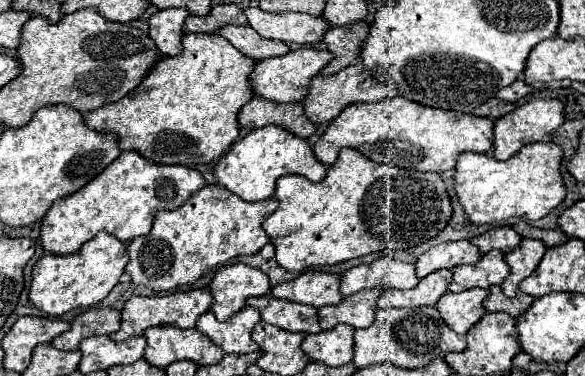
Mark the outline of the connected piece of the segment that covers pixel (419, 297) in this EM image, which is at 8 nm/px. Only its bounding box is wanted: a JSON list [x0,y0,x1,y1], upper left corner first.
[378,270,452,308]

